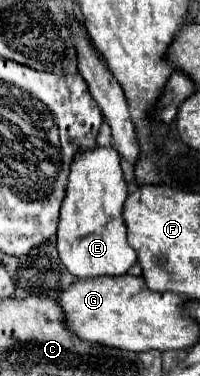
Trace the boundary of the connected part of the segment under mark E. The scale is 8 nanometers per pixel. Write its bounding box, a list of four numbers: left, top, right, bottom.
[58,147,136,279]

